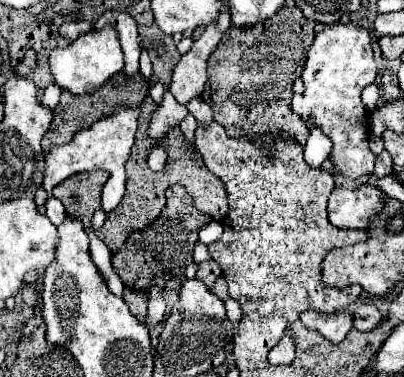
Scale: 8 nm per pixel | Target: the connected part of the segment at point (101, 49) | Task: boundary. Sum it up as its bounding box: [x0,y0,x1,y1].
[48,26,124,96]

